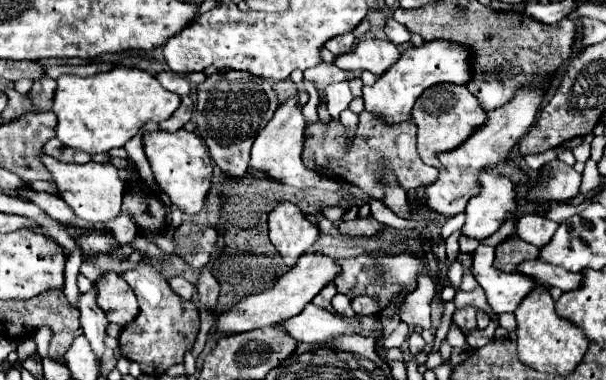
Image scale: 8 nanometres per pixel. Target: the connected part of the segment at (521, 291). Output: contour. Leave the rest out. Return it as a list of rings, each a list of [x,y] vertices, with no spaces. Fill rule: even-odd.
[[[478,245],[478,249],[472,253],[474,257],[474,277],[478,285],[484,289],[488,305],[494,313],[512,313],[520,301],[534,289],[538,283],[530,277],[524,277],[520,273],[504,273],[492,267],[494,261],[494,247]]]

